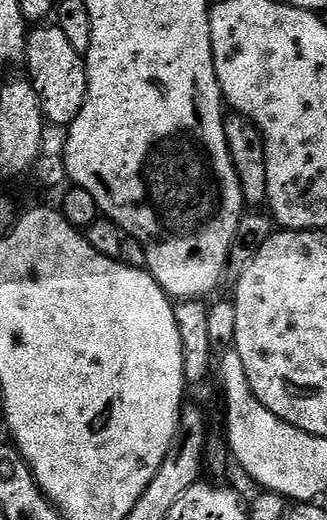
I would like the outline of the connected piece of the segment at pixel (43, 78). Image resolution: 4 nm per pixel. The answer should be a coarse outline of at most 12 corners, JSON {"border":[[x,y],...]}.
{"border":[[55,24],[29,33],[23,65],[45,123],[71,126],[90,89]]}

